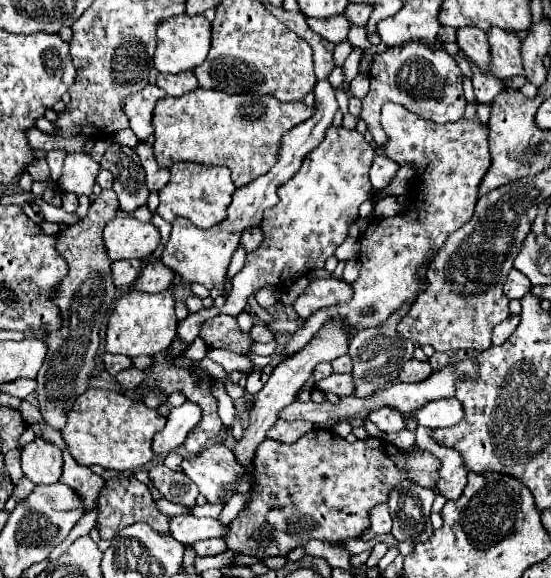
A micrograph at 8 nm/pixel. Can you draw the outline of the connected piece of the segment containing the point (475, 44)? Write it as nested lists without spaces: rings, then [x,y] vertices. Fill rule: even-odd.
[[[464,27],[464,29],[458,29],[458,39],[456,43],[460,45],[460,49],[484,71],[490,63],[488,59],[488,39],[486,39],[486,33],[482,29],[476,29],[476,27]]]

